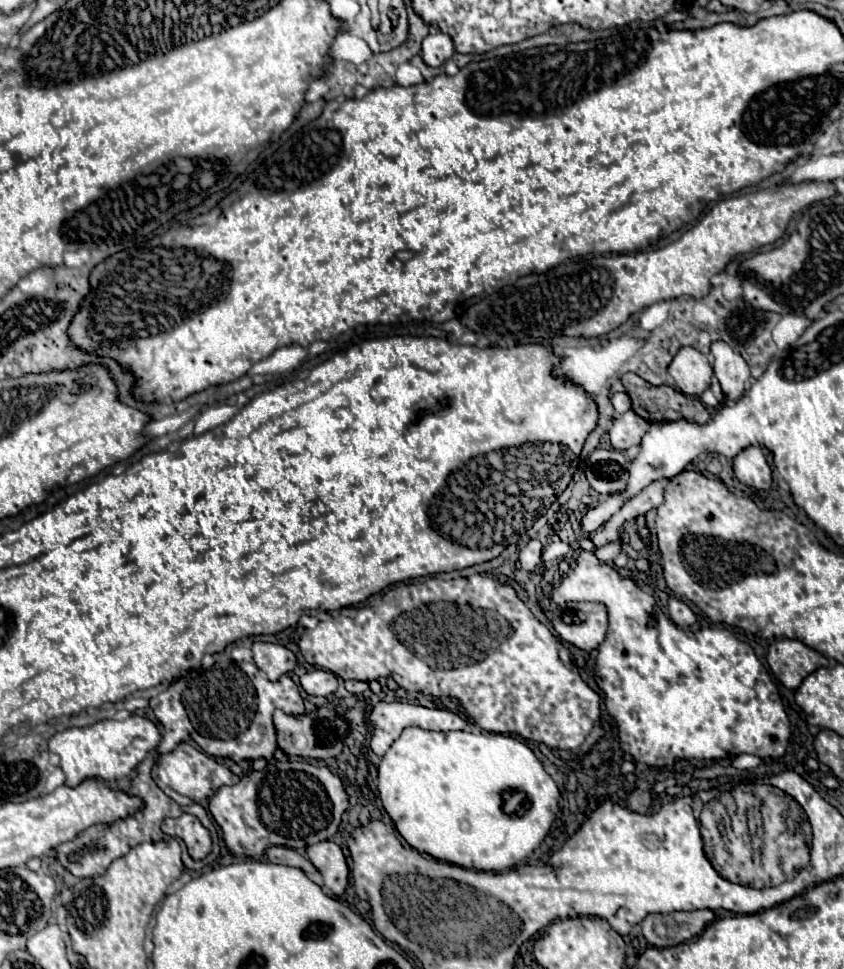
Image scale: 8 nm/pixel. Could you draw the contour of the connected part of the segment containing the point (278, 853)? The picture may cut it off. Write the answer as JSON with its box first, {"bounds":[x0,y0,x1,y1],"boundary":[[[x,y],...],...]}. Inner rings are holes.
{"bounds":[268,846,322,884],"boundary":[[[272,846],[268,852],[268,860],[274,864],[282,864],[282,866],[294,866],[300,868],[302,872],[306,872],[308,878],[312,878],[316,884],[322,884],[322,876],[320,872],[314,868],[314,864],[310,860],[306,860],[304,856],[300,856],[296,850],[286,848],[286,846]]]}

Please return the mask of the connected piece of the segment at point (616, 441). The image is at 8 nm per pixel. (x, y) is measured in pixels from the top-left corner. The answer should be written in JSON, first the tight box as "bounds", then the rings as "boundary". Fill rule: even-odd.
{"bounds":[608,410,650,450],"boundary":[[[628,410],[614,420],[608,436],[616,450],[626,450],[634,444],[640,444],[648,426],[650,424],[646,420],[642,420],[642,416],[638,416],[634,410]]]}

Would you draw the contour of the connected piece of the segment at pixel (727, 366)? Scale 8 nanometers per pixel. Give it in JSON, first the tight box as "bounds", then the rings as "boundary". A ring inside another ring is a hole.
{"bounds":[710,340,750,400],"boundary":[[[722,340],[710,344],[710,354],[714,356],[712,368],[722,386],[722,392],[726,394],[726,398],[738,400],[744,394],[746,384],[750,382],[750,366]]]}

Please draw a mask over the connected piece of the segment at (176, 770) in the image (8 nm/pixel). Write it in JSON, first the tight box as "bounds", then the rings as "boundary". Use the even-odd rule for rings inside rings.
{"bounds":[152,742,240,806],"boundary":[[[188,742],[178,744],[172,752],[168,754],[160,754],[158,760],[152,766],[152,778],[154,782],[166,790],[180,806],[188,806],[194,802],[202,802],[206,798],[210,798],[218,788],[232,786],[236,784],[240,778],[236,774],[232,774],[224,764],[218,764],[212,756],[196,750],[194,746],[190,746]]]}

